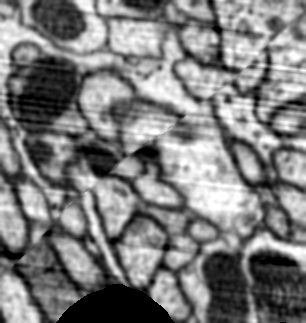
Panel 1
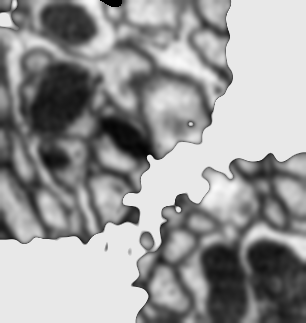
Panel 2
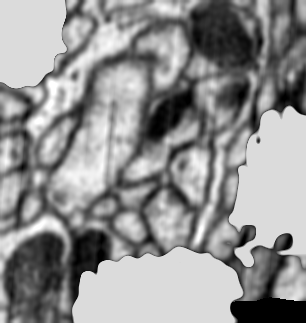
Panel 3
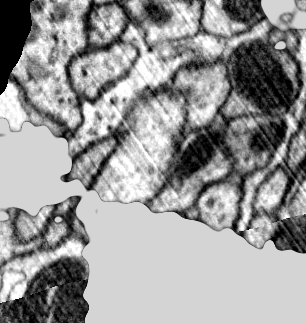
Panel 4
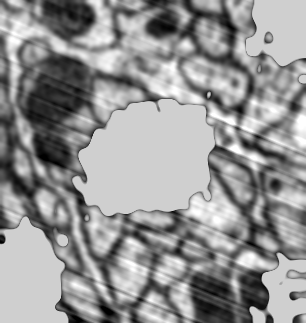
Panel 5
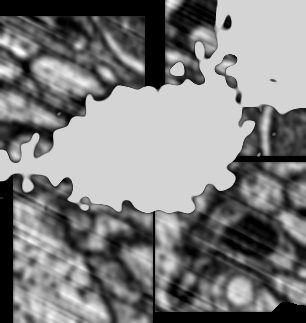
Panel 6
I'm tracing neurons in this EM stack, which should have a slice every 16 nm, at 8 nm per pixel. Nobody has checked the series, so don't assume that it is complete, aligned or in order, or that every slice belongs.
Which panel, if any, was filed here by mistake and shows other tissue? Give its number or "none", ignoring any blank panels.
6

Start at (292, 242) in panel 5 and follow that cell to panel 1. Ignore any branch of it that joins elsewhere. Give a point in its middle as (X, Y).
(294, 202)

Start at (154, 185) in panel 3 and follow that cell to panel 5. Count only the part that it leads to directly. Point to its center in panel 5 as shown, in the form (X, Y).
(161, 241)

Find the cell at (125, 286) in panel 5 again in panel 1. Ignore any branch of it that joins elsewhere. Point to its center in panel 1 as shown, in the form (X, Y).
(141, 248)

